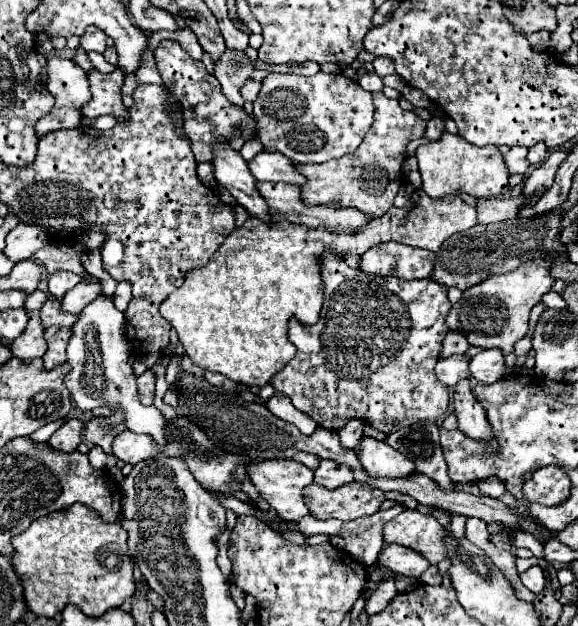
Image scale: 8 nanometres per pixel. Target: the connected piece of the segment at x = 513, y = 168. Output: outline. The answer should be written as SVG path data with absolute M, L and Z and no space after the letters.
M512 148L506 156L504 156L504 162L506 162L506 168L510 174L526 174L528 168L530 168L530 162L526 160L526 148Z

